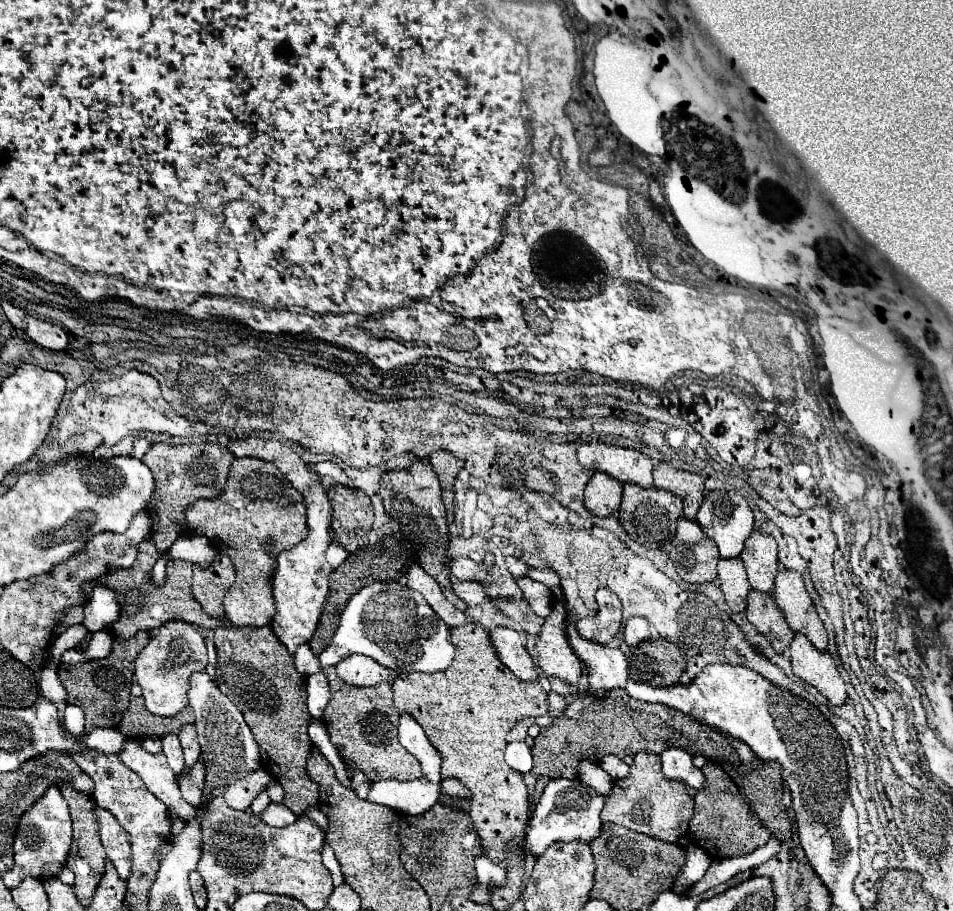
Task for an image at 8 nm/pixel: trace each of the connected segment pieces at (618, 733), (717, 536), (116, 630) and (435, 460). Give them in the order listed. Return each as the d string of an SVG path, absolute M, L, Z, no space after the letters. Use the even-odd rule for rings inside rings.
M617 688L611 690L603 700L595 700L593 696L579 696L579 694L565 694L567 708L563 710L563 716L553 720L549 728L541 728L539 736L535 738L533 746L533 782L539 776L549 778L577 778L577 764L579 760L591 760L593 764L599 764L599 760L607 754L615 754L619 758L625 758L627 750L633 750L635 754L639 750L661 754L667 748L683 748L691 756L705 756L707 762L715 762L719 766L737 764L737 752L729 744L729 740L715 732L713 728L703 728L697 720L691 720L691 716L677 712L673 708L667 708L663 704L647 704L641 700L631 700L625 690Z
M713 490L713 492L707 492L705 502L697 512L697 522L703 528L703 532L717 544L721 558L739 558L743 550L743 542L753 532L753 510L749 508L747 500L739 492Z
M141 542L139 556L137 556L137 560L135 560L135 564L131 568L117 570L117 572L111 572L111 574L99 578L99 584L105 584L105 586L109 586L109 588L113 588L113 590L117 590L121 594L119 602L121 602L123 614L121 614L119 622L113 626L111 632L115 636L119 636L119 638L131 638L139 630L155 630L155 628L161 628L169 620L185 620L185 622L197 624L201 628L223 626L225 620L209 618L201 610L201 604L193 598L193 592L191 592L193 566L189 562L169 560L167 562L167 580L165 580L165 584L161 584L161 586L151 584L151 570L153 570L153 566L155 566L155 562L159 558L161 558L161 554L157 552L153 542Z
M447 450L433 452L429 456L429 460L431 460L431 466L433 466L433 470L437 472L437 476L441 480L441 496L443 496L445 510L447 510L447 520L451 522L453 520L453 482L455 482L455 476L459 474L463 462L457 460Z

